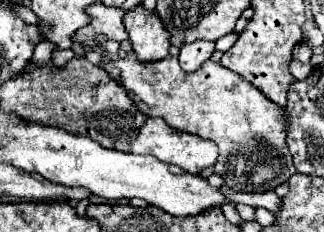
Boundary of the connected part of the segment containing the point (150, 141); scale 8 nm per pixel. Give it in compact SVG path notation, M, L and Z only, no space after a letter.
M149 118L141 126L139 136L131 144L131 152L133 154L151 154L151 156L155 156L161 162L181 166L183 170L187 170L191 174L199 174L203 168L213 166L215 160L217 160L217 144L213 140L207 140L207 138L201 138L201 136L195 136L195 134L187 134L187 132L173 130L161 118Z

